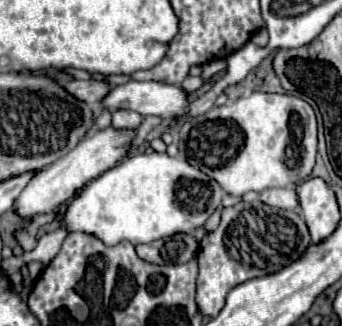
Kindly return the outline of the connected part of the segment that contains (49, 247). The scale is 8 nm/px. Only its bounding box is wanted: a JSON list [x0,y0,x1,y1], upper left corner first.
[22,229,68,265]

